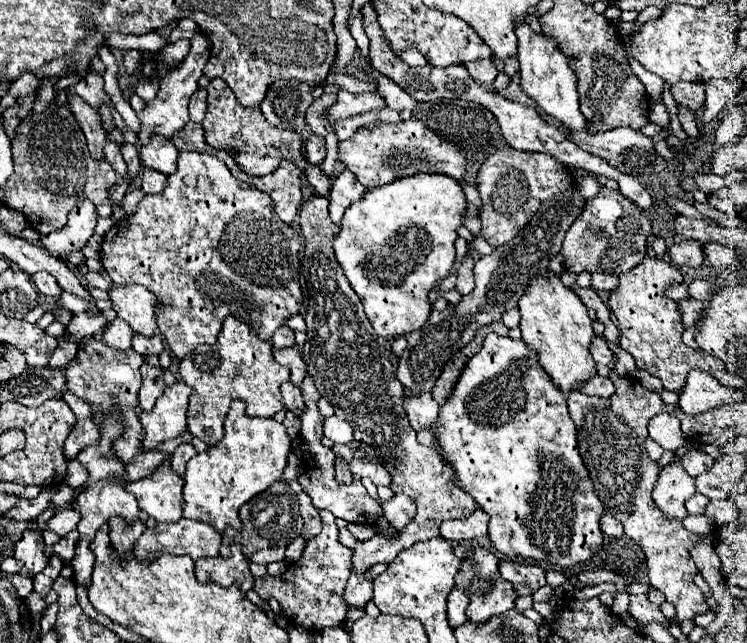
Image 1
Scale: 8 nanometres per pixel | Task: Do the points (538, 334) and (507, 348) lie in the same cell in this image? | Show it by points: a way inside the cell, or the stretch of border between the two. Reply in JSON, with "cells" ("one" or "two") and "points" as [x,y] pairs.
{"cells":"two","points":[[522,338],[531,349],[537,351],[539,363],[543,367],[544,372],[551,378],[552,384],[562,394],[567,395]]}

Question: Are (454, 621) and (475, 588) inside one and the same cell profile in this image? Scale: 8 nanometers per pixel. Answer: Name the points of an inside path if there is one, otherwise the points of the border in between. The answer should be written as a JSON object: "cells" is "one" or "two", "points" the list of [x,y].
{"cells":"two","points":[[456,586],[457,589],[463,591],[465,595],[468,595],[470,601],[469,607],[467,607],[466,612],[468,622]]}

